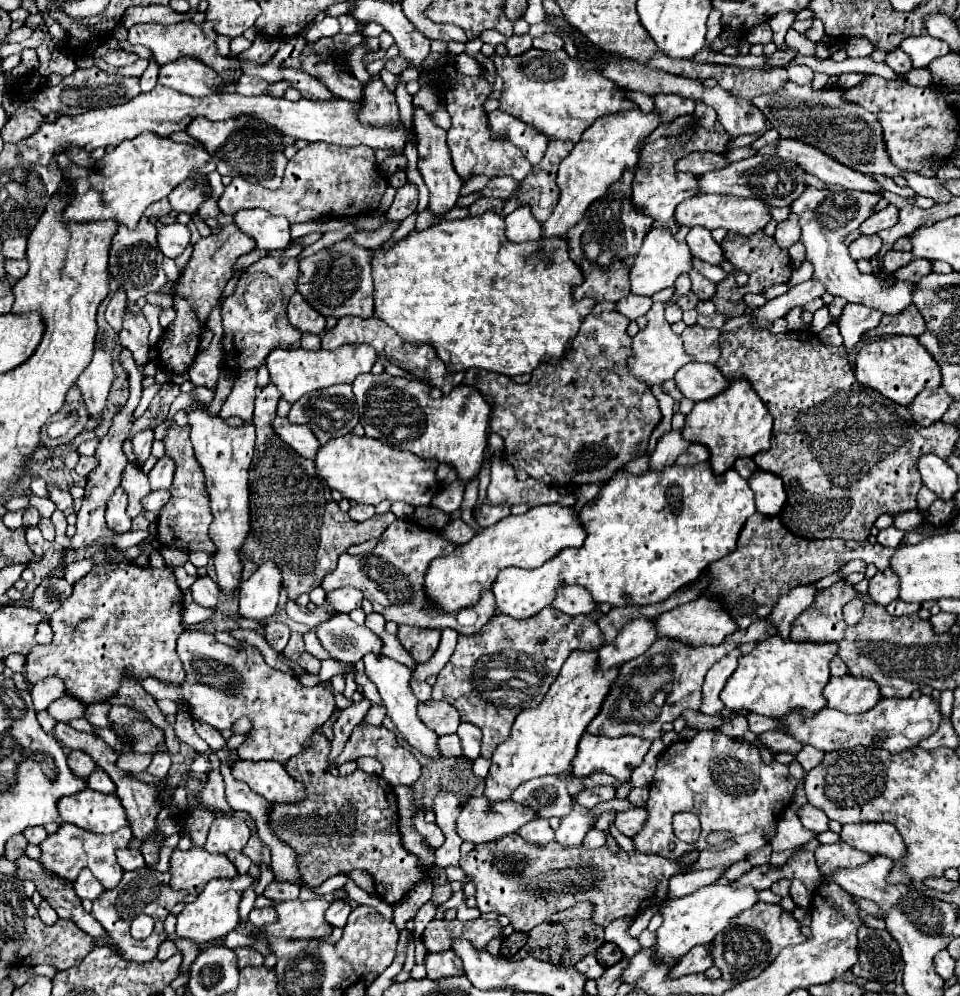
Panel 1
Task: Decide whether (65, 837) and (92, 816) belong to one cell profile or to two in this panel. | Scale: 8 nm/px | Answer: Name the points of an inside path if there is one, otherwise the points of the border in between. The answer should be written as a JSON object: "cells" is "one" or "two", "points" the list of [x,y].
{"cells":"two","points":[[59,822],[71,822],[90,832],[102,834],[111,834],[123,827],[129,827]]}

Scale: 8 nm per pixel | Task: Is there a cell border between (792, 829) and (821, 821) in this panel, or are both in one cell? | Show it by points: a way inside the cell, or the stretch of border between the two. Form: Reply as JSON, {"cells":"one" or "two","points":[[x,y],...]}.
{"cells":"two","points":[[797,812],[797,815],[799,816],[799,819],[801,820],[802,826],[804,826],[804,828],[819,833]]}

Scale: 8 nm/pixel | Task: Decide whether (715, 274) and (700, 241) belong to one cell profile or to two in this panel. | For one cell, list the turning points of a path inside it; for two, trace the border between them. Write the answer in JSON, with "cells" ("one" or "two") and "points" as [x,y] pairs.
{"cells":"two","points":[[693,259],[700,259],[704,262],[707,262],[708,264],[712,264],[712,266],[719,266]]}

